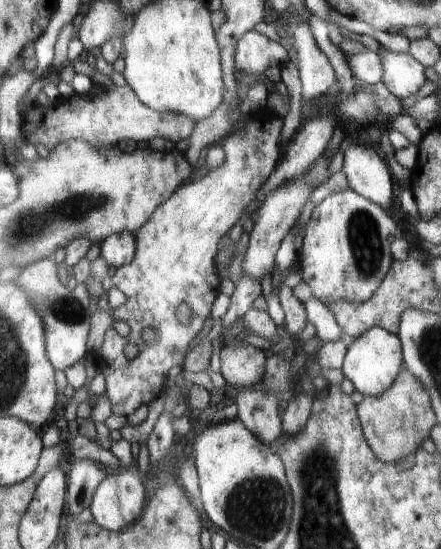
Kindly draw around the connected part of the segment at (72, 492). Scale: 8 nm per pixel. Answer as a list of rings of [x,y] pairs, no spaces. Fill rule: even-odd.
[[[83,459],[71,462],[68,467],[68,502],[74,517],[80,516],[94,502],[99,486],[109,475],[109,469],[97,465],[95,460]]]

